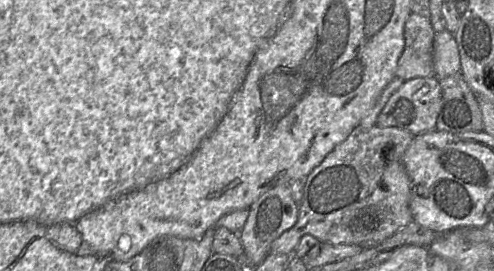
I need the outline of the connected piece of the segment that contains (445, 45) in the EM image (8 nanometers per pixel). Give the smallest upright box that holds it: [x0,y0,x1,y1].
[434,30,461,79]

